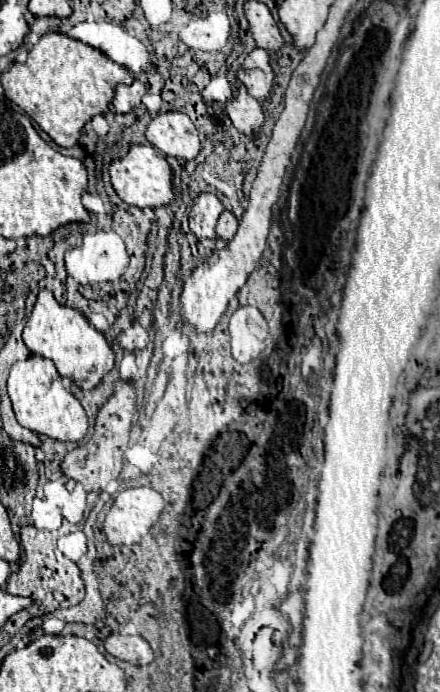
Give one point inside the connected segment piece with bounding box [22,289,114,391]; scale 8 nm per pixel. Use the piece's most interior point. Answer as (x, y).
(57, 332)

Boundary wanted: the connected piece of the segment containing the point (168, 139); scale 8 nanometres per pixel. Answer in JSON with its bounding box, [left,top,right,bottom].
[146,111,202,161]

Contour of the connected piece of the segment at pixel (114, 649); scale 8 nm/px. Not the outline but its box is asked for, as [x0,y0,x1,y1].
[106,633,154,665]

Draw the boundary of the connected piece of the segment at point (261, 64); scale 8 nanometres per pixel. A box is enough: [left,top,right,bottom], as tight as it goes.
[238,47,274,101]

